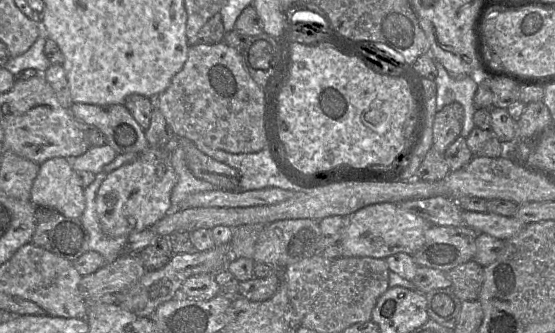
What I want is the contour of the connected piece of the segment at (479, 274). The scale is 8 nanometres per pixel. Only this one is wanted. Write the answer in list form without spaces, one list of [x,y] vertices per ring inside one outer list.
[[[470,260],[446,272],[453,293],[461,301],[478,300],[484,281],[483,268],[476,261]]]

